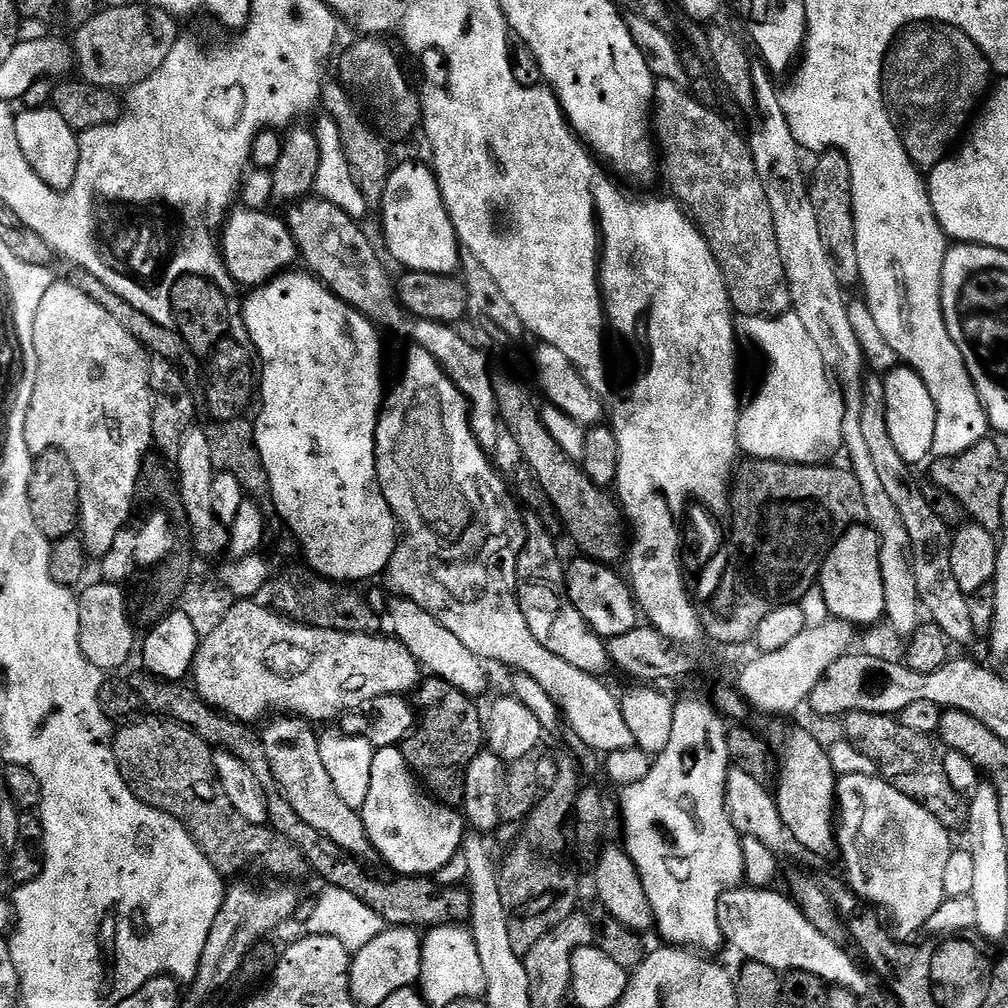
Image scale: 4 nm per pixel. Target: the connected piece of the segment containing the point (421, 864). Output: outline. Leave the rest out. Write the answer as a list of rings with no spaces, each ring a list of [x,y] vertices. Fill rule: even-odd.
[[[399,747],[376,749],[374,766],[370,766],[370,792],[366,794],[366,800],[358,811],[372,843],[373,853],[377,857],[381,856],[396,871],[393,873],[400,876],[431,877],[436,874],[432,872],[446,867],[455,856],[457,859],[466,835],[461,813],[441,804],[423,787],[418,786],[417,777],[400,753]]]

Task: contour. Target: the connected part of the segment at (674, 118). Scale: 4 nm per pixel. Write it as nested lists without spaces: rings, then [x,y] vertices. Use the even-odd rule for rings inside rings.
[[[656,80],[654,112],[657,117],[668,116],[668,129],[655,129],[654,132],[662,172],[664,168],[664,180],[672,187],[671,195],[676,203],[692,217],[706,238],[724,275],[733,309],[740,316],[783,316],[791,309],[792,299],[786,282],[786,270],[782,266],[782,254],[774,234],[774,214],[770,214],[770,202],[766,202],[766,190],[762,190],[762,178],[758,178],[747,139],[743,135],[739,136],[719,116],[716,108],[707,108],[695,95],[679,88],[674,82]]]

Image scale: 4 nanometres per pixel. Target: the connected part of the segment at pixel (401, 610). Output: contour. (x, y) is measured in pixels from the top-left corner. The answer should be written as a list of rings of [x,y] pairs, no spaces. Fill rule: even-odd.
[[[401,596],[391,597],[386,604],[392,620],[391,631],[400,644],[406,646],[421,667],[435,679],[444,680],[462,693],[473,698],[480,697],[488,686],[487,668],[472,650],[466,649],[457,637],[428,611],[423,610],[412,599]]]

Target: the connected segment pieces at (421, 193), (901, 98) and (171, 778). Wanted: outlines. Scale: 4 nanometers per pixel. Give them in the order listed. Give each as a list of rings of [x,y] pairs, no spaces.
[[[427,163],[424,164],[400,164],[391,169],[388,173],[388,181],[386,182],[386,188],[384,190],[384,198],[382,201],[382,209],[384,213],[380,216],[380,224],[384,227],[384,244],[388,247],[388,252],[401,264],[401,269],[411,270],[414,272],[435,272],[437,270],[443,270],[445,273],[455,273],[455,268],[460,264],[460,256],[462,257],[462,249],[459,240],[456,239],[456,231],[452,225],[452,219],[450,214],[446,210],[446,206],[442,202],[442,194],[440,193],[440,187],[436,181],[436,173],[432,171],[431,167]]]
[[[914,24],[892,41],[884,57],[884,99],[917,168],[930,170],[945,159],[947,148],[957,143],[956,132],[969,123],[967,112],[985,99],[993,76],[982,50],[949,24]]]
[[[151,714],[145,715],[145,720],[140,720],[141,718],[133,719],[131,722],[125,723],[124,728],[115,733],[114,739],[112,741],[112,749],[116,755],[116,761],[120,767],[120,773],[122,778],[126,782],[126,786],[129,788],[138,799],[143,802],[146,806],[151,808],[157,808],[160,812],[165,812],[170,814],[174,819],[179,820],[180,824],[189,834],[194,838],[194,842],[202,850],[202,854],[207,858],[207,860],[212,863],[214,870],[220,873],[221,876],[225,878],[231,878],[231,876],[236,876],[239,874],[243,868],[261,868],[264,872],[269,872],[272,878],[292,878],[288,876],[300,876],[303,872],[307,873],[309,871],[308,864],[302,858],[302,854],[297,850],[293,844],[286,842],[286,838],[279,836],[276,831],[270,827],[263,824],[255,824],[250,822],[246,818],[242,818],[242,814],[238,814],[238,810],[234,810],[234,802],[230,802],[230,798],[226,798],[226,790],[222,790],[222,782],[218,778],[216,773],[216,767],[212,761],[214,755],[213,749],[197,734],[197,732],[191,732],[186,726],[182,726],[178,722],[173,720],[166,720],[163,716],[154,716]]]

